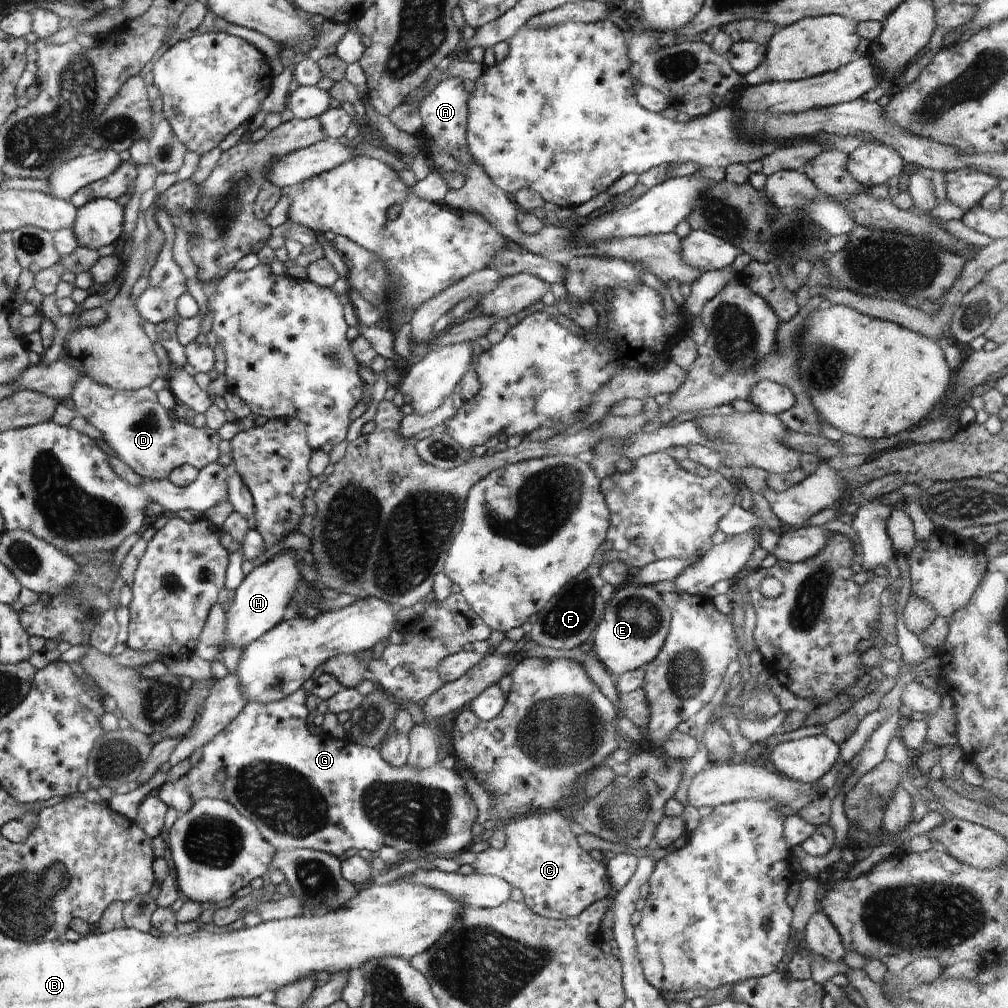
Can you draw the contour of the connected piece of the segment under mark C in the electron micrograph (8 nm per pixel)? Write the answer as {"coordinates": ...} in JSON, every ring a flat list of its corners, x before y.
{"coordinates":[[558,810,532,812,522,818,504,823,500,828,506,835,506,844,498,850,489,847,478,854,478,859,473,864,475,873,502,878,510,884,510,887,521,890,524,894,523,902,535,914,550,919,575,918,594,902,613,895,607,868,580,848,577,844,577,836,570,830,569,822,559,814]]}

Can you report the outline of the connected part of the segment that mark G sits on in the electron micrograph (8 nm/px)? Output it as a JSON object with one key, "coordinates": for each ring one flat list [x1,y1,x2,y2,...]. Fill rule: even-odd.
{"coordinates":[[302,688,298,691,286,696,284,700,272,702,272,704,254,704,254,702,247,703,238,716,230,722,220,732,216,734,210,742,202,748,202,760,198,762,198,766,194,766,188,770,188,773,174,782,167,782,160,788,158,797,170,808,174,808,179,815,186,814,190,808,197,802,205,797,221,799,230,802,242,814,246,816,257,828,258,831,264,836,264,840,275,849,275,851,282,852,286,850,294,850,294,848,313,849,314,851,321,851,336,858,342,858,347,850,363,850,366,849,374,856,384,847,388,846,394,848,398,853,408,852,409,850,421,850,428,852,431,857,439,856,439,854,450,856,450,854,458,854,469,850,476,839,472,836,472,827,475,824,478,816,478,809,467,790,465,780,460,776,455,769,447,769,441,766,441,762,436,762,432,768,410,768,410,764,404,766,394,766,388,764,378,748,371,748,370,746,361,746,346,736,324,735,314,736,310,734,305,725,306,718,306,700,307,694],[216,772,224,772,224,778,218,780]]}

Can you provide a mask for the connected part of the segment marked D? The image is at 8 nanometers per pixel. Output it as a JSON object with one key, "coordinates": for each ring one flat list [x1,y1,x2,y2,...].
{"coordinates":[[82,375,70,400,77,414,101,432,102,440,112,448,115,456,144,479,167,479,172,470,182,465,200,471,218,460,221,442,218,432,207,426,198,428,183,420,171,419,150,386,121,390]]}

